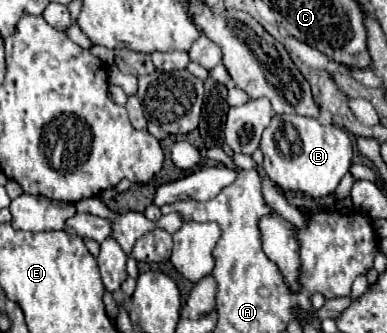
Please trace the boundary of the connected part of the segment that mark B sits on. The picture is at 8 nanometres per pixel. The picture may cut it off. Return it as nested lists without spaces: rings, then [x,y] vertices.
[[[296,114],[274,116],[262,134],[260,148],[264,152],[264,170],[274,184],[284,190],[304,192],[314,200],[332,194],[352,162],[352,140],[346,130],[334,124],[322,126],[316,118]]]

